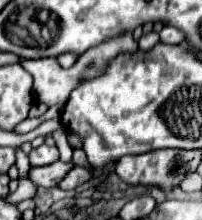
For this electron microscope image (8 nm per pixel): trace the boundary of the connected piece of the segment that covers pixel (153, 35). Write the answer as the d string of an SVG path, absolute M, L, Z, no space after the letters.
M150 31L150 33L144 33L144 35L138 39L138 47L140 47L140 51L148 51L148 49L152 49L158 41L160 41L158 33L156 33L156 31Z

